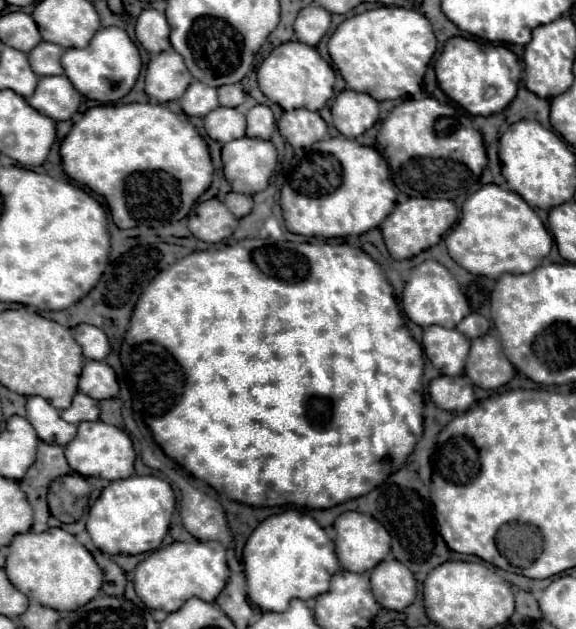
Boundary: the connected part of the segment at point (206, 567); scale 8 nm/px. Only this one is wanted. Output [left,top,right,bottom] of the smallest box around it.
[135,541,229,613]

